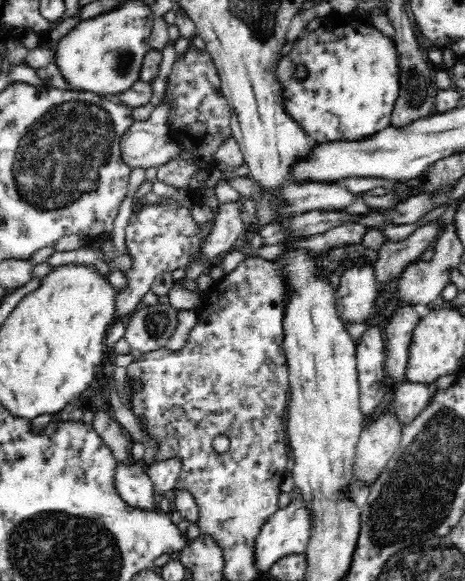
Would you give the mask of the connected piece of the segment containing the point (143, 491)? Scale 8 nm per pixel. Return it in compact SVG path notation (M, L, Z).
M118 462L114 476L116 490L128 506L144 510L152 510L156 507L158 498L146 468Z

